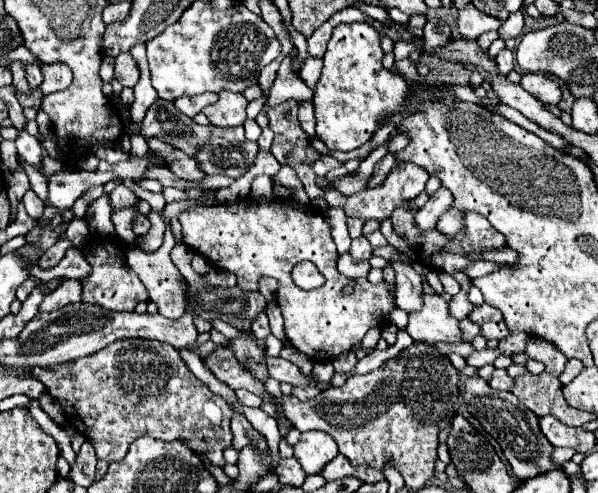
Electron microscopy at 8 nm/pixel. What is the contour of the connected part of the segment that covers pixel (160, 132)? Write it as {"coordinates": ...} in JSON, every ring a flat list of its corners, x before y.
{"coordinates":[[157,99,141,125,141,135,145,139,155,137,171,143,173,147,183,149,189,157,195,157,195,149,199,149,209,137,225,137,229,141,245,141,243,127,233,129,217,129,211,125,197,125,193,119,179,115,173,103]]}

